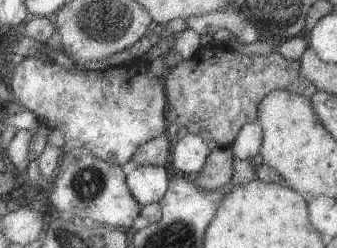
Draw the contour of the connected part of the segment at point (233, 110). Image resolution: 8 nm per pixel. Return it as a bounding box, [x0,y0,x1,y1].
[163,42,315,147]

